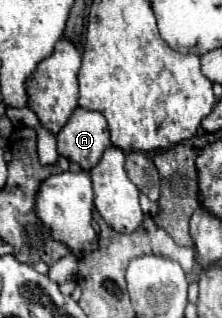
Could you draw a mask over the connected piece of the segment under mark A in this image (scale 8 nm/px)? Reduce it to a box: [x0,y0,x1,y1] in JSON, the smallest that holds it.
[56,107,110,171]

